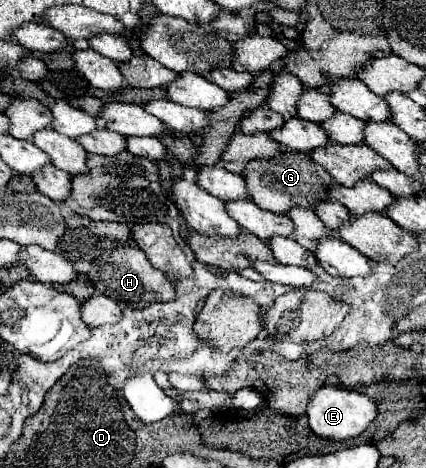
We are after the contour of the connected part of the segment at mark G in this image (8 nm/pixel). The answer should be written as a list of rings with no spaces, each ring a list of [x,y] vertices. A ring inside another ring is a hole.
[[[285,148],[273,160],[249,160],[245,164],[245,172],[241,174],[245,184],[249,186],[249,198],[263,210],[285,214],[289,208],[313,208],[315,202],[327,198],[327,190],[333,184],[329,172],[325,172],[319,164],[315,164],[307,154],[293,152]]]

